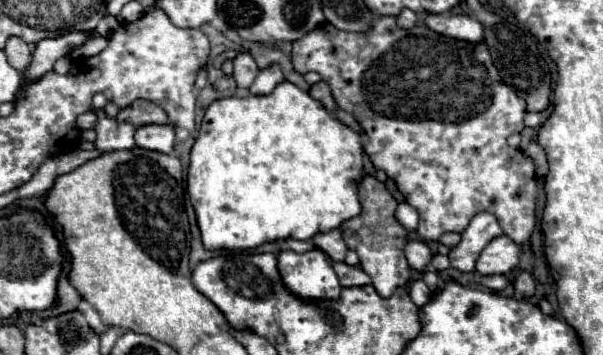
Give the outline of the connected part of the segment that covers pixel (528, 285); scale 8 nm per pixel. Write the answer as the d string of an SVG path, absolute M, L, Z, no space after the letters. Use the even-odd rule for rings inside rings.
M521 270L521 272L515 276L513 286L515 286L515 294L517 294L519 298L529 298L529 296L533 296L533 292L535 292L533 274Z

